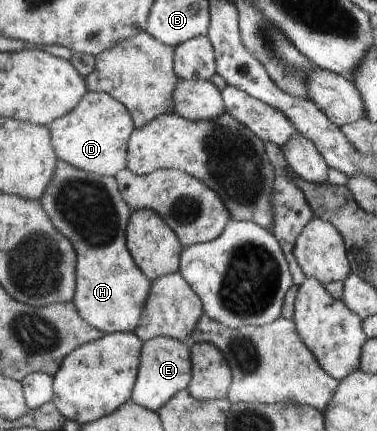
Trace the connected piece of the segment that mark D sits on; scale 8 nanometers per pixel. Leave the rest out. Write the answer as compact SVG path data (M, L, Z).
M88 90L83 100L69 114L54 120L47 128L51 131L58 158L81 170L116 177L120 170L128 168L128 146L136 126L128 108L110 94Z

